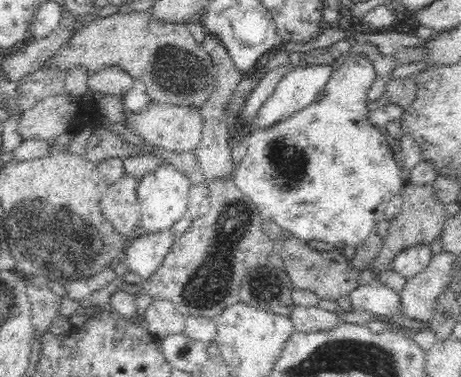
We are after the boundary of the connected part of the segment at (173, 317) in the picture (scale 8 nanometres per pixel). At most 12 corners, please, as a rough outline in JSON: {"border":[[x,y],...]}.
{"border":[[165,299],[144,311],[157,339],[184,333],[187,317]]}

